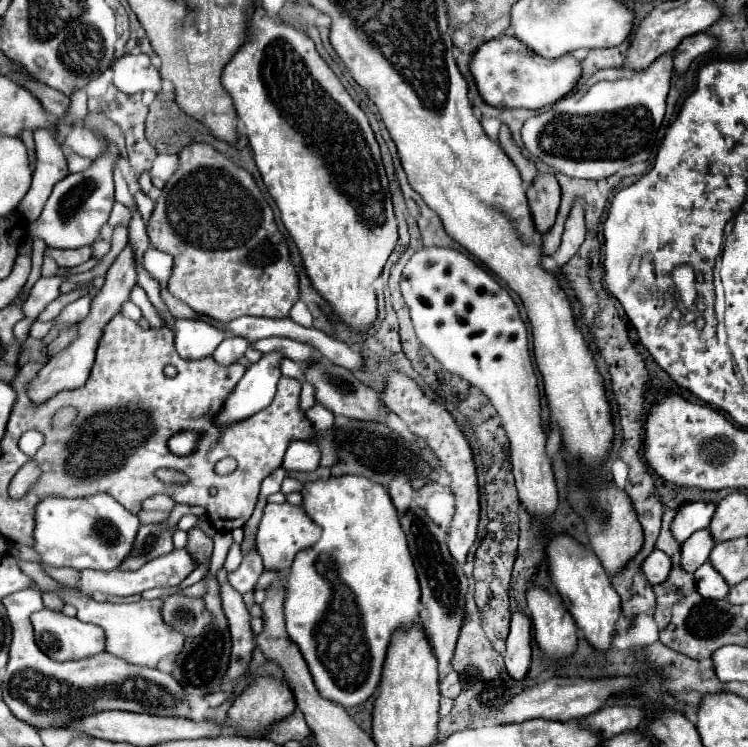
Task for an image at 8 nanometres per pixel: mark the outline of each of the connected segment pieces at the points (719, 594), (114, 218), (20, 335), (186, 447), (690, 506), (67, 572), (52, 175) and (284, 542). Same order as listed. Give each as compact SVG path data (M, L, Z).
M704 563L696 573L696 589L704 599L726 599L730 587L726 585L726 581L722 581L722 575L718 575L714 571L714 567L710 563Z
M115 202L112 209L112 215L110 215L110 219L108 219L108 223L110 223L110 227L114 227L114 225L118 225L118 223L128 225L128 223L130 223L130 217L132 217L130 209L128 209L128 207L124 207L122 203Z
M24 318L20 320L18 323L16 323L16 325L14 326L13 333L20 345L22 345L24 341L28 338L32 324L32 321Z
M182 431L182 433L176 433L170 441L168 441L168 447L172 453L176 455L188 455L194 451L196 447L196 433L192 431Z
M686 503L678 509L670 531L678 543L684 543L694 531L706 529L710 525L710 519L714 515L714 505L712 503Z
M44 567L46 575L50 575L52 579L64 583L64 585L70 585L70 587L76 587L76 571L74 569L56 569L56 567Z
M37 129L33 138L36 141L38 165L36 165L36 173L32 179L32 187L18 207L18 213L26 221L34 221L40 215L46 199L52 193L52 187L68 175L68 163L66 163L64 149L52 137L50 131Z
M268 503L264 507L262 519L258 523L258 531L256 531L256 547L258 553L264 559L264 567L266 569L288 569L292 565L292 559L298 551L314 545L320 537L320 527L310 521L310 517L306 517L302 507L290 505L290 503Z

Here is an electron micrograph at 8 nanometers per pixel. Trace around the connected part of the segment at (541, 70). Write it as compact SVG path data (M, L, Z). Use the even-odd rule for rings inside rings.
M506 35L504 39L484 43L470 61L470 73L476 81L476 87L482 99L492 107L508 107L508 109L540 109L546 105L554 105L558 99L568 95L578 81L582 69L580 61L572 55L562 55L556 59L538 57L522 45L516 37Z

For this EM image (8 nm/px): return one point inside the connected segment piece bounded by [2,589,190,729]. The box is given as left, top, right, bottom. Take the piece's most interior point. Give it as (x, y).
(45, 693)

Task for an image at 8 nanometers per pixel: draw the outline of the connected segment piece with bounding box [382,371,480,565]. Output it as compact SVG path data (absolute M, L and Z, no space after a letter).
M392 371L388 375L388 385L382 393L382 401L386 403L386 407L396 413L406 425L408 429L420 437L422 441L428 443L428 447L436 453L436 457L440 459L442 469L450 475L452 479L452 491L456 497L456 513L452 517L450 523L450 531L448 531L448 549L452 553L452 557L462 565L466 561L468 549L472 547L472 543L476 541L476 529L478 529L478 511L480 511L480 503L478 503L478 483L476 483L476 467L474 467L474 459L472 459L472 449L470 443L466 441L466 437L462 435L460 427L456 425L456 421L446 413L446 409L438 403L434 403L432 399L428 399L422 389L404 373Z

